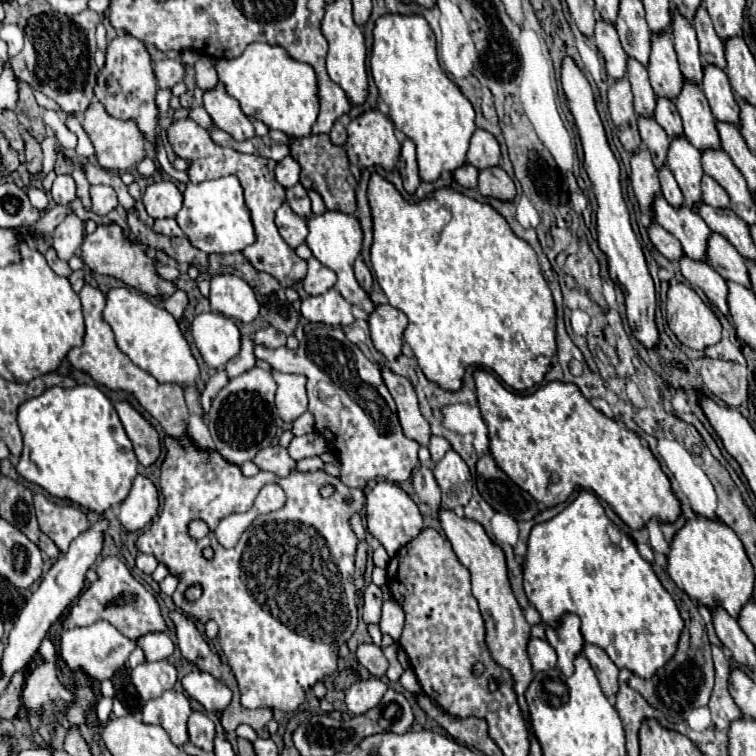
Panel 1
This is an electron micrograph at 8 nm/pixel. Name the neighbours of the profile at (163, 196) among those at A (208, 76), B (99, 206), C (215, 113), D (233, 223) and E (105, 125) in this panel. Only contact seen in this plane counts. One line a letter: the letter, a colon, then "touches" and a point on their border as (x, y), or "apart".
A: apart
B: apart
C: apart
D: touches (181, 206)
E: apart

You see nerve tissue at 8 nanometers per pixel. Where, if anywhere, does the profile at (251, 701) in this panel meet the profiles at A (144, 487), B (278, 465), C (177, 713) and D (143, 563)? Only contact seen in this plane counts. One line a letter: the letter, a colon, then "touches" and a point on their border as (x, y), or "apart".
A: touches (151, 521)
B: touches (277, 475)
C: apart
D: touches (150, 554)

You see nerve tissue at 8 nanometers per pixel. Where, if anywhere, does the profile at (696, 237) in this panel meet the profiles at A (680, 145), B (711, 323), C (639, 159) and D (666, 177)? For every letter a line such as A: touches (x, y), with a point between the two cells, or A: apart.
A: touches (690, 207)
B: apart
C: touches (651, 203)
D: touches (669, 202)

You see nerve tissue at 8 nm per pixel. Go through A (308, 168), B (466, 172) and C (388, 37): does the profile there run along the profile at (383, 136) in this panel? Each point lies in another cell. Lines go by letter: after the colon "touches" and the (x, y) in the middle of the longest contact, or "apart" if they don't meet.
A: touches (346, 154)
B: apart
C: touches (390, 120)

